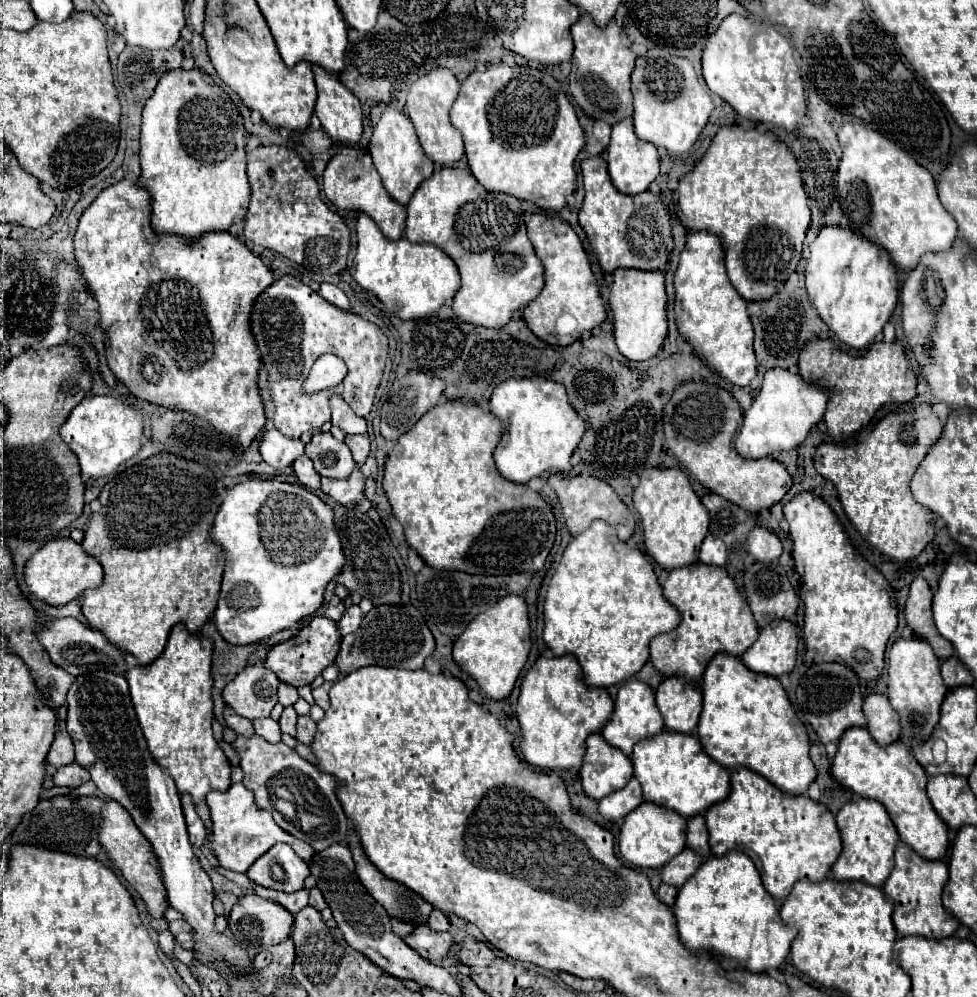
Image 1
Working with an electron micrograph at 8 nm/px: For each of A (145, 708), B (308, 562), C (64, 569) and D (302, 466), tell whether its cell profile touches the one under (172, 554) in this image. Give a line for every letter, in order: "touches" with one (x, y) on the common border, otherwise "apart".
A: touches (165, 644)
B: touches (222, 554)
C: touches (101, 567)
D: apart

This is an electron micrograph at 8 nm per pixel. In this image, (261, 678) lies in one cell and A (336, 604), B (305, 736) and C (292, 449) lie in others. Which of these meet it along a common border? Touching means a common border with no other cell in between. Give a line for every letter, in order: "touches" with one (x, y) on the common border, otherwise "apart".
A: apart
B: apart
C: apart

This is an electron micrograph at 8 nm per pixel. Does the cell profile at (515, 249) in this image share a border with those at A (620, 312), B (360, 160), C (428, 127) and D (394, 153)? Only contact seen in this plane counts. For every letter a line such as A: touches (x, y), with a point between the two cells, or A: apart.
A: apart
B: touches (404, 221)
C: touches (444, 166)
D: touches (419, 186)

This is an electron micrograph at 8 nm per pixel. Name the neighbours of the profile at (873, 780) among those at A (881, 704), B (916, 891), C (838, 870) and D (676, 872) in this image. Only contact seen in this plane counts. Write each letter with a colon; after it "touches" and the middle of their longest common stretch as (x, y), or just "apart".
A: touches (877, 743)
B: touches (917, 853)
C: touches (886, 810)
D: apart

